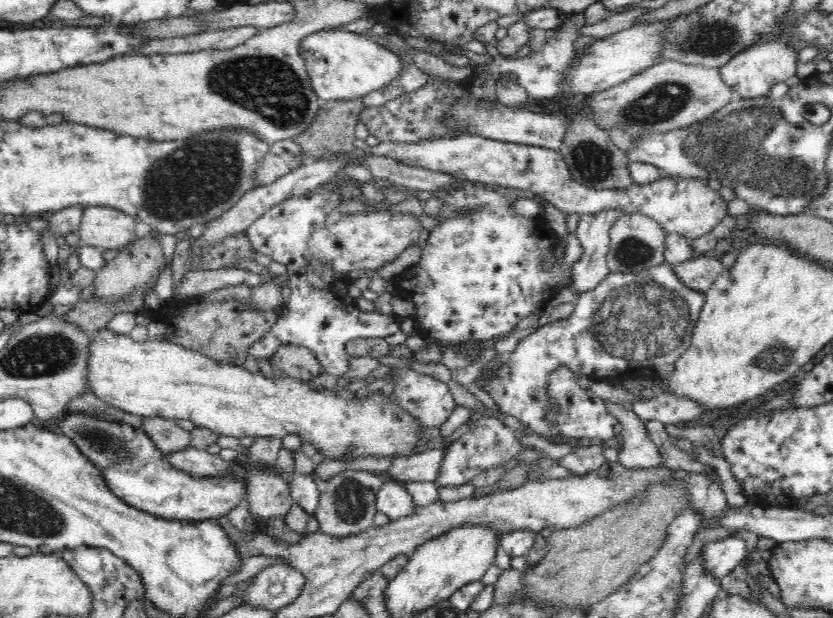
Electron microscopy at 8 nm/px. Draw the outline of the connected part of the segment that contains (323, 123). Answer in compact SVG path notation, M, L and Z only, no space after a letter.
M362 99L322 102L322 106L310 126L301 135L294 138L296 144L302 147L302 162L319 159L323 153L328 151L353 152L355 150L354 141L356 140L354 126L356 126L359 114L364 107Z

